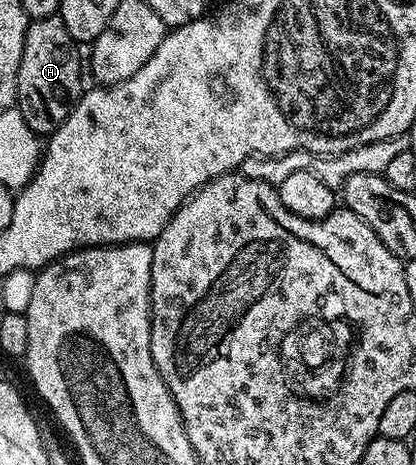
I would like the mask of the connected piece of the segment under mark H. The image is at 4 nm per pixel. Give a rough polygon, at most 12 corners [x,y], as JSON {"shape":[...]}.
{"shape":[[59,16],[28,24],[17,107],[54,133],[85,92]]}

